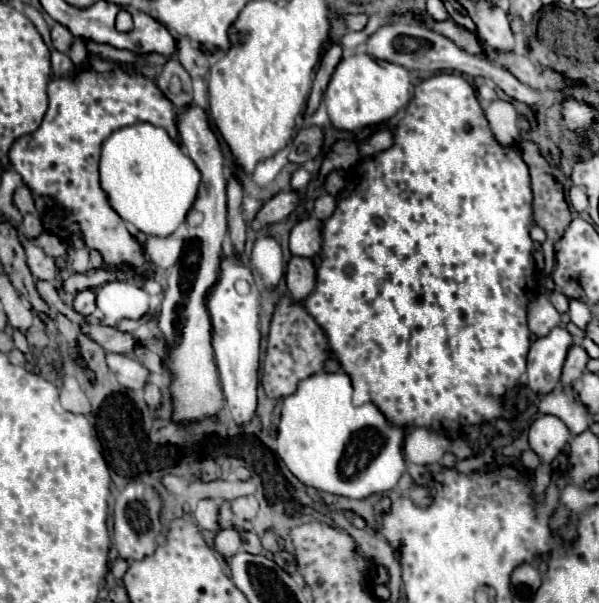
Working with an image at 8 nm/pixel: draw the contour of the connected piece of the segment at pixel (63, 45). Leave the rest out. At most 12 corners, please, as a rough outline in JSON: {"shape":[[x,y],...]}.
{"shape":[[54,24],[52,44],[58,52],[68,54],[74,36],[66,26]]}

